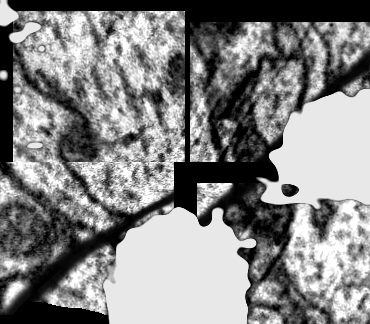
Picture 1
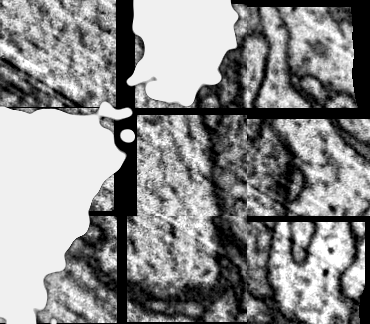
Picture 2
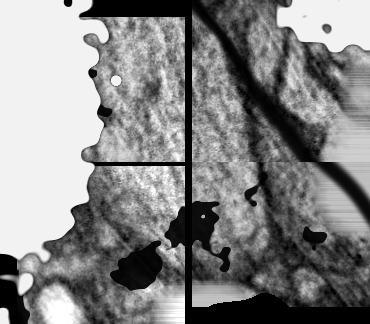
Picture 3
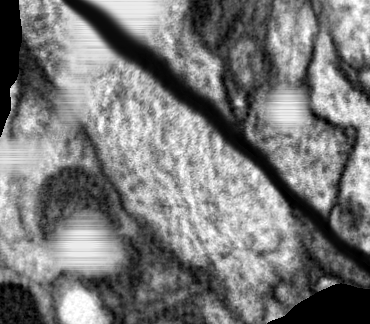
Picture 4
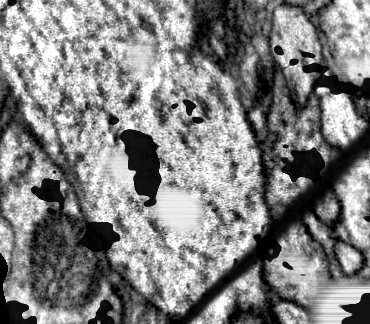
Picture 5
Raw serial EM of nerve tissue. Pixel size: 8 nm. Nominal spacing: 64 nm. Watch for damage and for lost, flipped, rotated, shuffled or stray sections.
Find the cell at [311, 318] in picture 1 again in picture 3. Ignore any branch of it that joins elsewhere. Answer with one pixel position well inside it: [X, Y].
[365, 271]

